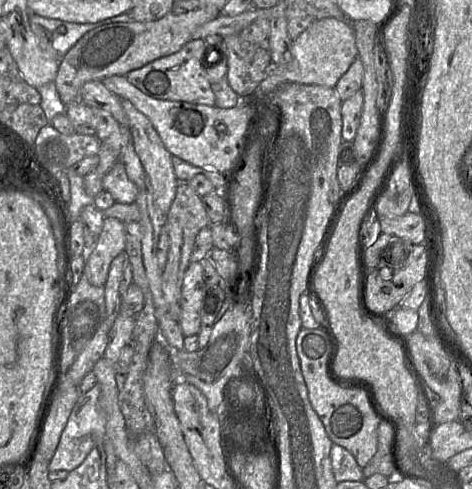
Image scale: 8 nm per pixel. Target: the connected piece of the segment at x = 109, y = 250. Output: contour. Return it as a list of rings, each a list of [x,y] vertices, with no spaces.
[[[107,217],[95,247],[86,252],[84,275],[93,286],[104,287],[112,261],[125,251],[125,223]]]

